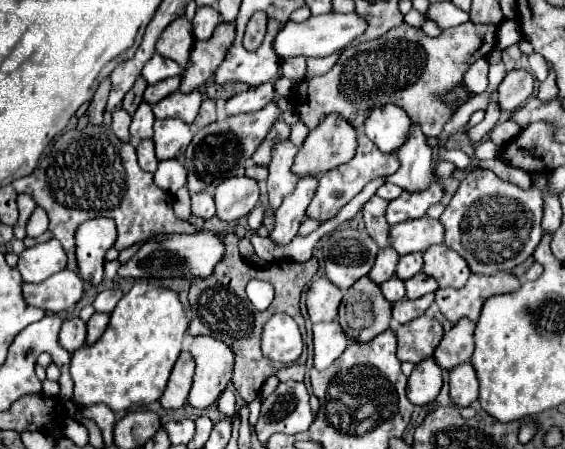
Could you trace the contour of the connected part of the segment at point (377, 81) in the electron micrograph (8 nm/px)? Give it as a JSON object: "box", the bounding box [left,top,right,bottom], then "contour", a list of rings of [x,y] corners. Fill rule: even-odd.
{"box":[292,21,498,139],"contour":[[[468,21],[468,23],[462,23],[458,27],[446,29],[444,35],[440,35],[440,37],[428,37],[422,29],[410,27],[408,23],[402,23],[400,27],[390,29],[380,39],[348,47],[346,51],[342,51],[338,63],[328,73],[324,73],[320,77],[308,77],[300,85],[296,85],[294,99],[292,99],[294,109],[308,129],[318,127],[318,123],[330,113],[340,113],[356,129],[360,129],[364,125],[366,117],[370,115],[372,107],[396,103],[402,109],[406,109],[406,113],[410,115],[412,121],[422,125],[422,131],[426,137],[438,139],[440,133],[444,131],[444,125],[450,121],[450,117],[460,107],[460,105],[450,105],[446,101],[446,93],[450,93],[450,89],[458,89],[458,85],[464,87],[462,75],[466,73],[466,69],[470,69],[470,65],[478,57],[486,57],[488,53],[492,53],[492,49],[496,47],[496,29],[498,29],[496,25],[484,25],[484,23],[474,25]]]}

